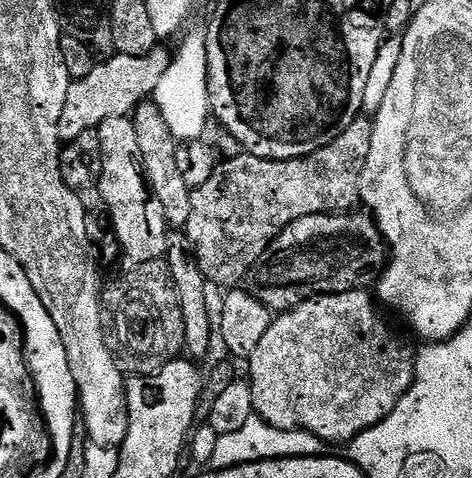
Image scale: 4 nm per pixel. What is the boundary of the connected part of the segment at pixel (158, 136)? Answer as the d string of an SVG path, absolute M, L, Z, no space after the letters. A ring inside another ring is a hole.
M155 101L141 102L130 117L134 124L134 132L138 132L138 145L142 148L142 164L146 168L146 176L158 204L162 204L165 222L172 228L187 227L193 187L188 186L186 180L182 180L182 172L178 169L178 139L170 132L170 127L162 117L162 112L156 107Z

